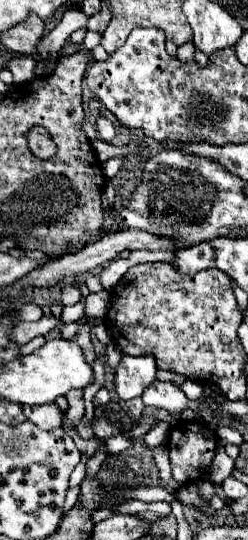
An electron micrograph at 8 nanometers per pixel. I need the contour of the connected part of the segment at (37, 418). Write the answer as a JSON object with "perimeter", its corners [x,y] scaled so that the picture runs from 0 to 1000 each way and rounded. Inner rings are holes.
{"perimeter":[[[141,750],[141,754],[93,754],[93,765],[117,780],[133,780],[165,794],[222,794],[246,787],[258,763],[222,750]]]}

